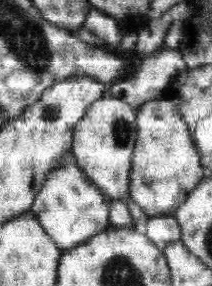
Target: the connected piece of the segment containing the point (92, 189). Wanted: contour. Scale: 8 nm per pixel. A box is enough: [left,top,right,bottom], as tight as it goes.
[30,152,111,249]

